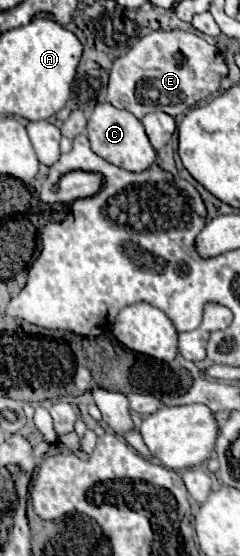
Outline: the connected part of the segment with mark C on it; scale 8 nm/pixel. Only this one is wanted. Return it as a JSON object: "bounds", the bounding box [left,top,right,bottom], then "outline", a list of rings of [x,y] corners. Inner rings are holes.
{"bounds":[88,104,156,172],"outline":[[[96,104],[90,120],[88,120],[88,140],[92,152],[96,152],[106,162],[120,166],[128,172],[144,172],[156,162],[156,150],[152,148],[144,126],[138,118],[134,118],[126,110],[118,110],[112,104]]]}

